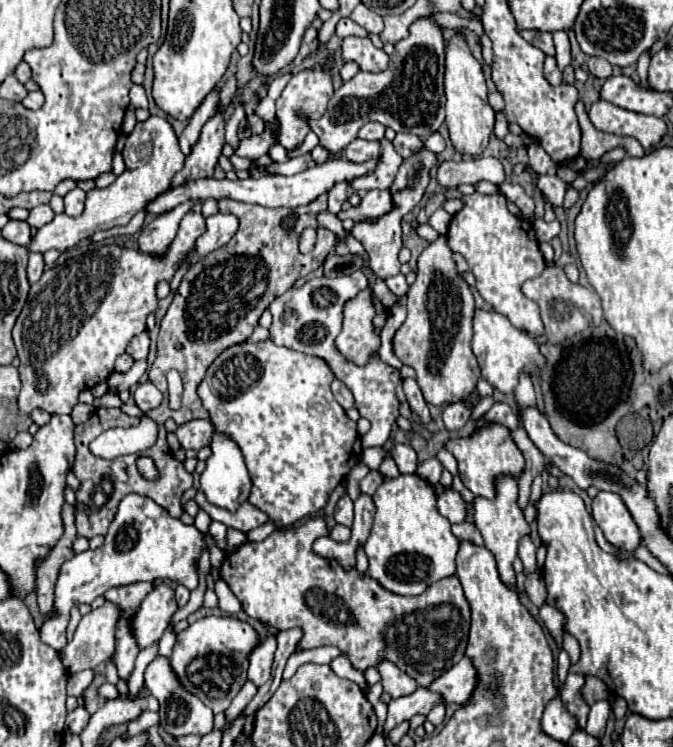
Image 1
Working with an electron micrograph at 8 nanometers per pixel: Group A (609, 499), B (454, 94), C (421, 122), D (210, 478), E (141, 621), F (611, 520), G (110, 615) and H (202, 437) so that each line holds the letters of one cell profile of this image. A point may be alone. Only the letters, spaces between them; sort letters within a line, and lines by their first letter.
A F
B
C
D
E
G
H

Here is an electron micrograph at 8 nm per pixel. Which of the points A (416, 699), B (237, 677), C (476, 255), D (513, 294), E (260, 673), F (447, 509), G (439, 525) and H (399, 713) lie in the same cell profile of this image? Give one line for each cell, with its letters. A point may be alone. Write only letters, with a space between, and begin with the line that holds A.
A H
B
C D
E
F
G

